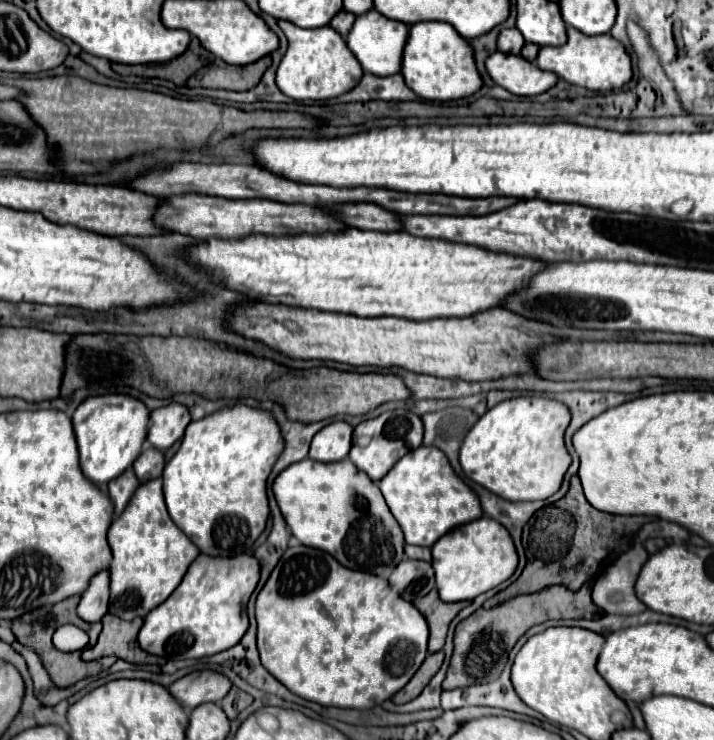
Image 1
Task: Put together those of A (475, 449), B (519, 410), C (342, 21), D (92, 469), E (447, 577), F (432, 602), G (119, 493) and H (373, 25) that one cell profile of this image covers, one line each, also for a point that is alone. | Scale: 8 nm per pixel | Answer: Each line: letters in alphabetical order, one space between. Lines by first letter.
A B
C
D
E
F
G
H

